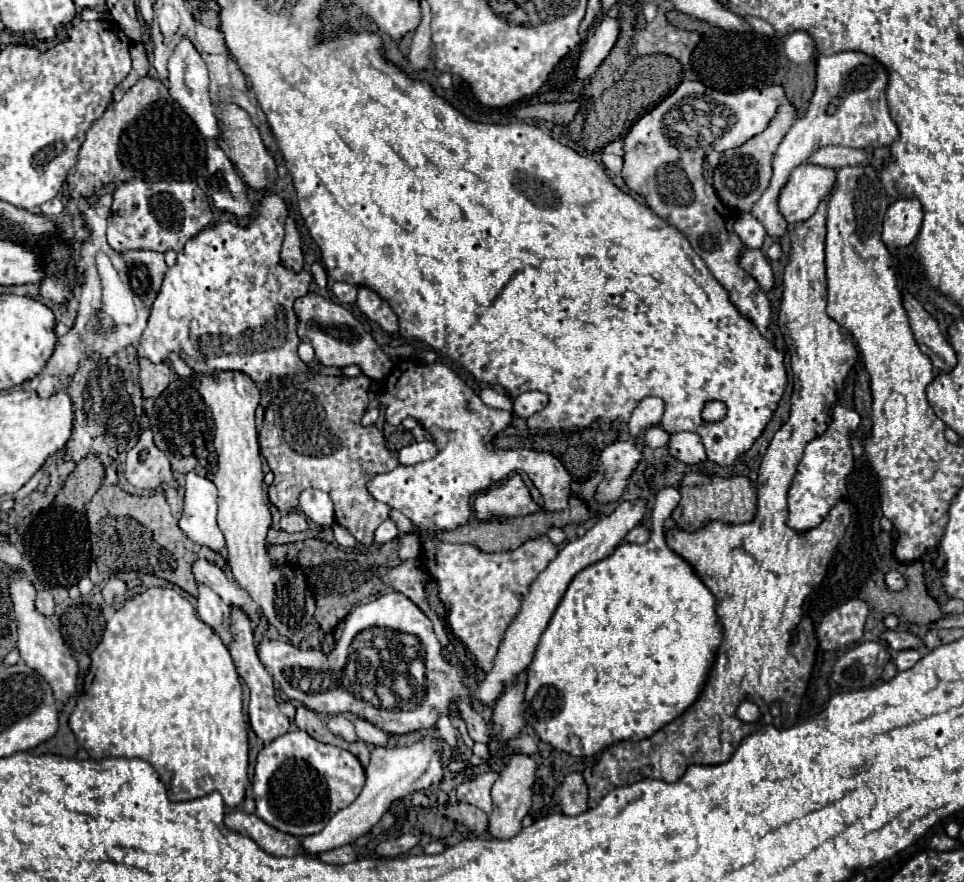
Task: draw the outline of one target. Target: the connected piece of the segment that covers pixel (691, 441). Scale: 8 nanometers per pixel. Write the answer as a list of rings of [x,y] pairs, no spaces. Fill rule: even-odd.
[[[689,431],[671,435],[669,453],[671,453],[673,459],[677,459],[681,463],[687,463],[687,465],[697,465],[697,463],[703,463],[707,459],[699,435],[689,433]]]

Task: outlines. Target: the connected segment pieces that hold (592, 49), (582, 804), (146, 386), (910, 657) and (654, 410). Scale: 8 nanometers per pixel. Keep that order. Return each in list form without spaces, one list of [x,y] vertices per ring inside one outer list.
[[[603,19],[599,23],[599,27],[593,33],[593,37],[581,49],[577,69],[575,69],[577,79],[585,81],[597,71],[597,67],[603,63],[603,59],[613,49],[613,45],[617,41],[617,35],[619,35],[617,19]]]
[[[569,773],[561,785],[561,811],[579,815],[587,809],[587,785],[581,773]]]
[[[139,359],[141,365],[141,373],[139,373],[139,381],[141,381],[141,389],[143,389],[143,397],[159,397],[171,379],[171,367],[167,363],[155,365],[147,359]]]
[[[917,649],[899,651],[899,653],[897,653],[897,659],[895,659],[897,671],[907,671],[907,669],[911,669],[919,659],[921,659],[921,651],[917,651]]]
[[[645,397],[629,419],[631,435],[635,437],[645,429],[657,425],[661,421],[661,415],[663,415],[663,401],[659,397]]]

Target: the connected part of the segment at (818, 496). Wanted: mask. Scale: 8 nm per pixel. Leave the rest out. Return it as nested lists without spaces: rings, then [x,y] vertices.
[[[843,405],[833,407],[833,421],[827,431],[807,443],[805,455],[797,467],[797,475],[789,489],[789,517],[787,525],[797,533],[815,529],[837,501],[847,499],[847,477],[855,469],[855,457],[851,451],[851,437],[859,429],[859,413]]]

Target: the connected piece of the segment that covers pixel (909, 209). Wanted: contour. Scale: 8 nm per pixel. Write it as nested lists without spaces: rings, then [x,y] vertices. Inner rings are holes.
[[[897,199],[889,205],[883,219],[881,241],[887,247],[907,247],[919,233],[923,223],[923,209],[917,199]]]

